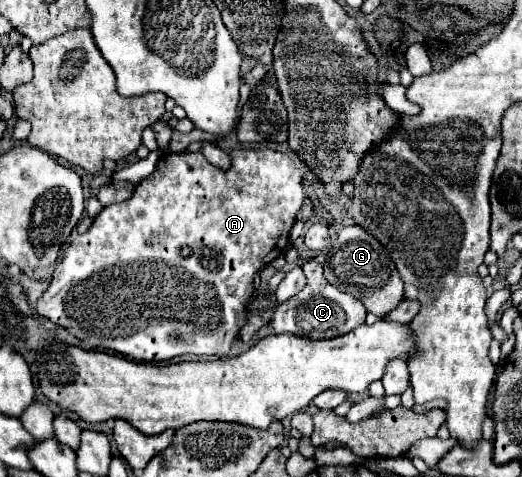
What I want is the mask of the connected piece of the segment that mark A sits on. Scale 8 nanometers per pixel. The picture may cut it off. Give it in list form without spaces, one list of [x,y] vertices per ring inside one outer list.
[[[233,150],[231,152],[233,164],[229,170],[215,168],[207,162],[207,158],[201,152],[165,152],[161,154],[155,172],[145,178],[133,192],[133,196],[125,202],[111,204],[99,212],[99,216],[93,220],[91,228],[85,234],[79,234],[65,250],[65,256],[61,264],[55,264],[53,282],[43,292],[43,296],[37,302],[37,312],[51,322],[67,328],[73,336],[77,336],[83,346],[97,348],[97,350],[113,350],[125,356],[131,356],[133,360],[147,362],[147,358],[163,358],[171,360],[181,354],[197,354],[197,356],[219,356],[225,358],[229,354],[229,348],[239,334],[243,322],[245,322],[245,310],[247,300],[253,294],[253,278],[259,270],[263,270],[271,260],[275,260],[279,254],[285,254],[289,244],[289,230],[295,224],[295,216],[303,204],[305,192],[301,186],[301,170],[293,164],[293,160],[275,150]]]

